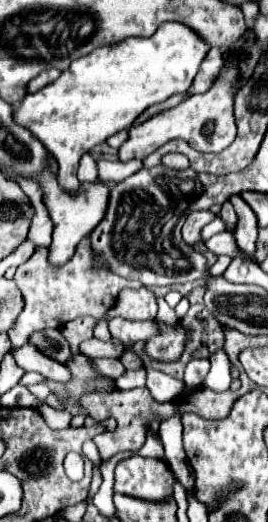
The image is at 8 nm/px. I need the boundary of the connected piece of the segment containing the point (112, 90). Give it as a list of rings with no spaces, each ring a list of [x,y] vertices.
[[[176,21],[164,23],[152,37],[128,37],[126,41],[98,47],[90,55],[74,61],[70,69],[66,69],[56,81],[36,93],[26,95],[16,107],[16,123],[30,129],[32,135],[40,139],[58,159],[58,165],[62,167],[62,179],[58,179],[62,189],[66,189],[66,193],[78,193],[80,181],[76,179],[76,169],[80,155],[94,145],[105,142],[110,135],[130,127],[134,119],[150,105],[162,103],[172,95],[186,93],[208,51],[210,47],[206,41],[202,41],[202,37],[198,37],[198,33],[194,33],[194,29]]]

